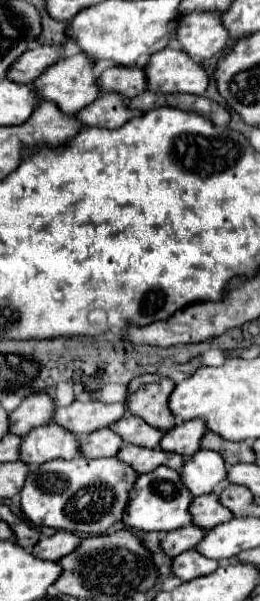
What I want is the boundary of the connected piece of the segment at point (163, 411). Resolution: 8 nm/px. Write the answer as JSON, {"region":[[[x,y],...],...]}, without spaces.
{"region":[[[140,375],[128,383],[126,411],[160,431],[168,431],[174,427],[174,415],[168,409],[172,389],[174,381],[166,377]]]}

